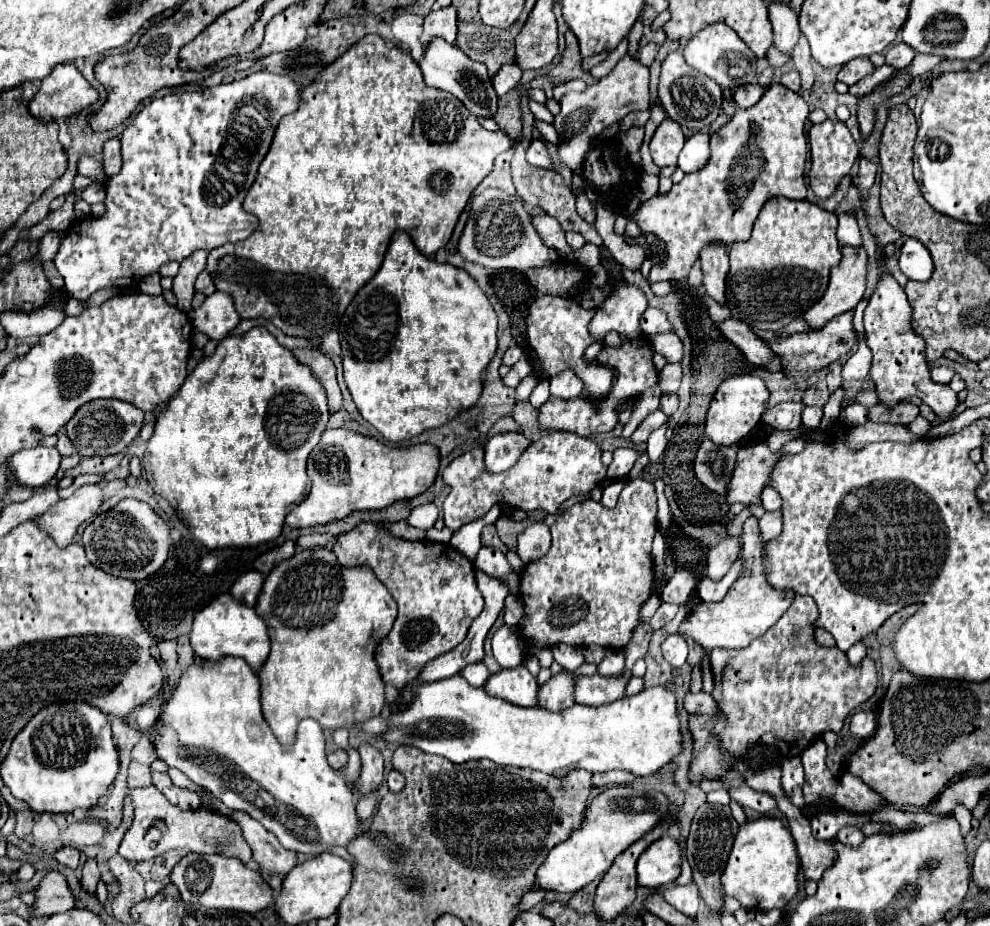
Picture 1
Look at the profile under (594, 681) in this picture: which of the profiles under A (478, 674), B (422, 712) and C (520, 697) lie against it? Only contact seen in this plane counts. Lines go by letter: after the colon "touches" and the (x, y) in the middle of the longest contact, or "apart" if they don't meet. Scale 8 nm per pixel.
A: apart
B: touches (600, 706)
C: apart

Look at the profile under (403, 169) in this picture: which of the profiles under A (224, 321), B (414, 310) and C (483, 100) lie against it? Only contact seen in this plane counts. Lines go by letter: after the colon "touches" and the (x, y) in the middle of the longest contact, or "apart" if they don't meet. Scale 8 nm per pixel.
A: touches (232, 302)
B: touches (382, 263)
C: touches (446, 91)

